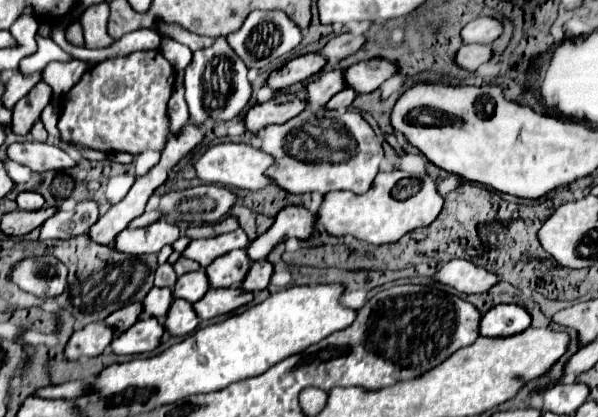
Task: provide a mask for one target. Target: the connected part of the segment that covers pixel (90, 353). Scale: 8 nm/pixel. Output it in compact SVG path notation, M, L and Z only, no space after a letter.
M90 323L76 331L66 345L66 359L98 357L112 343L114 331L106 323Z

